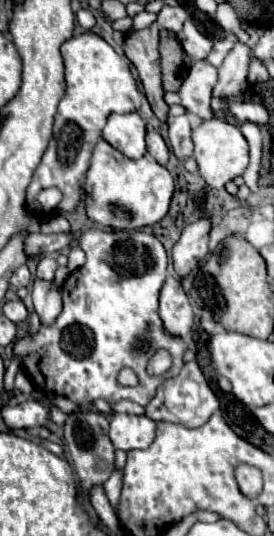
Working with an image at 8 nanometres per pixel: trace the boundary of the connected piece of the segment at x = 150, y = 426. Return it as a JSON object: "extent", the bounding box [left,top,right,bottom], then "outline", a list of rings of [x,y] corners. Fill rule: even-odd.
{"extent":[109,414,155,450],"outline":[[[113,414],[109,438],[119,450],[143,450],[155,438],[155,422],[147,416]]]}

